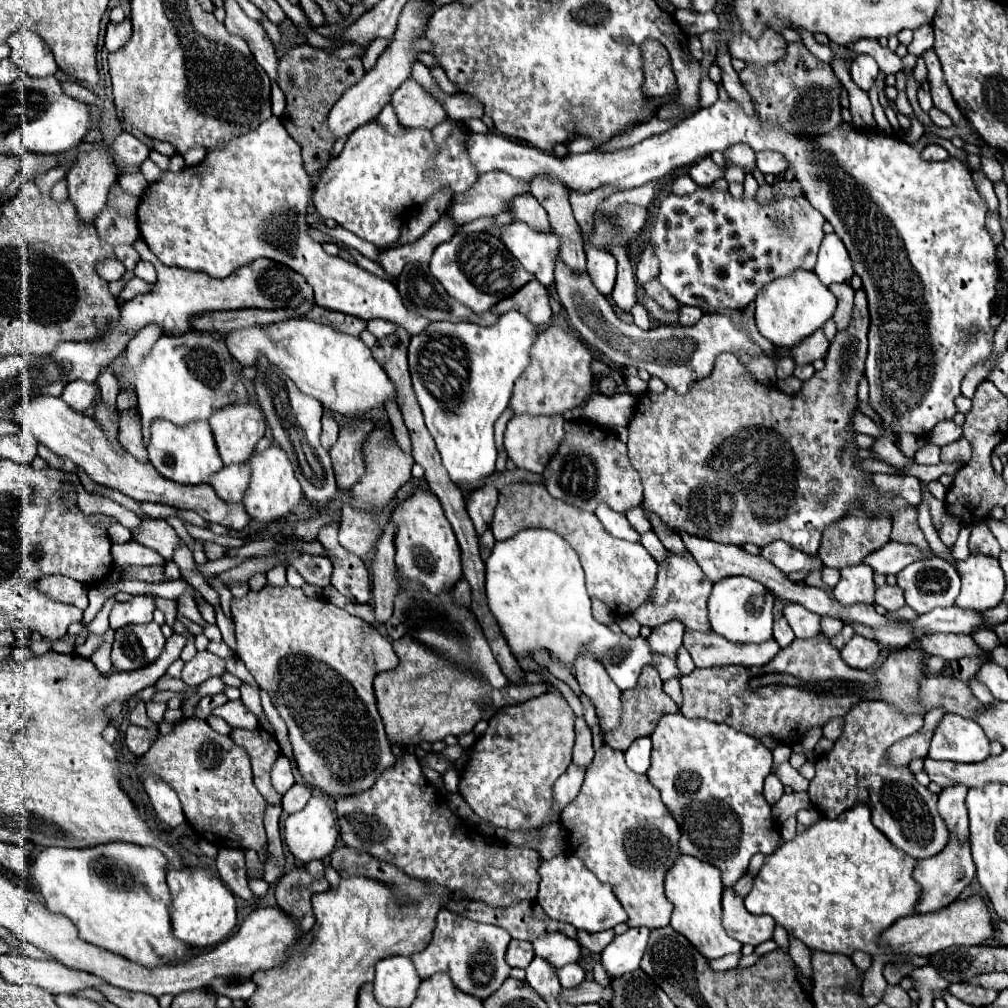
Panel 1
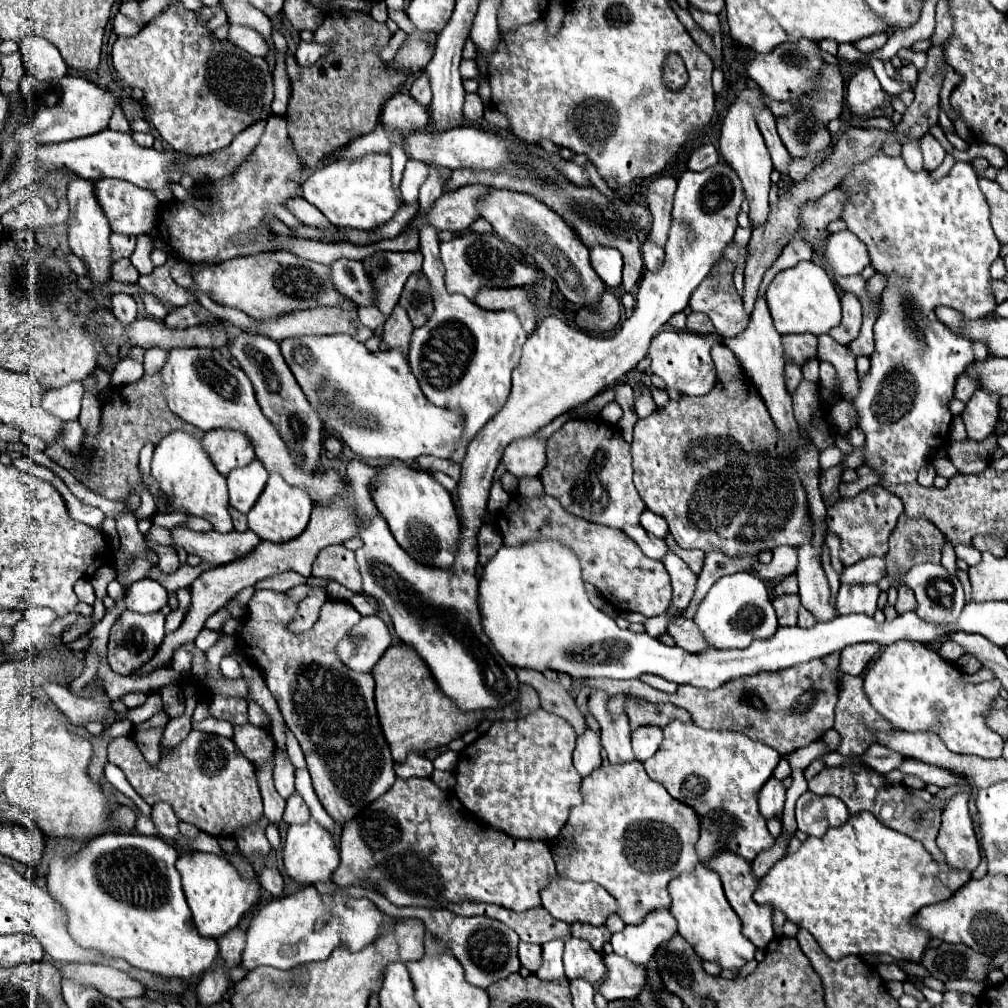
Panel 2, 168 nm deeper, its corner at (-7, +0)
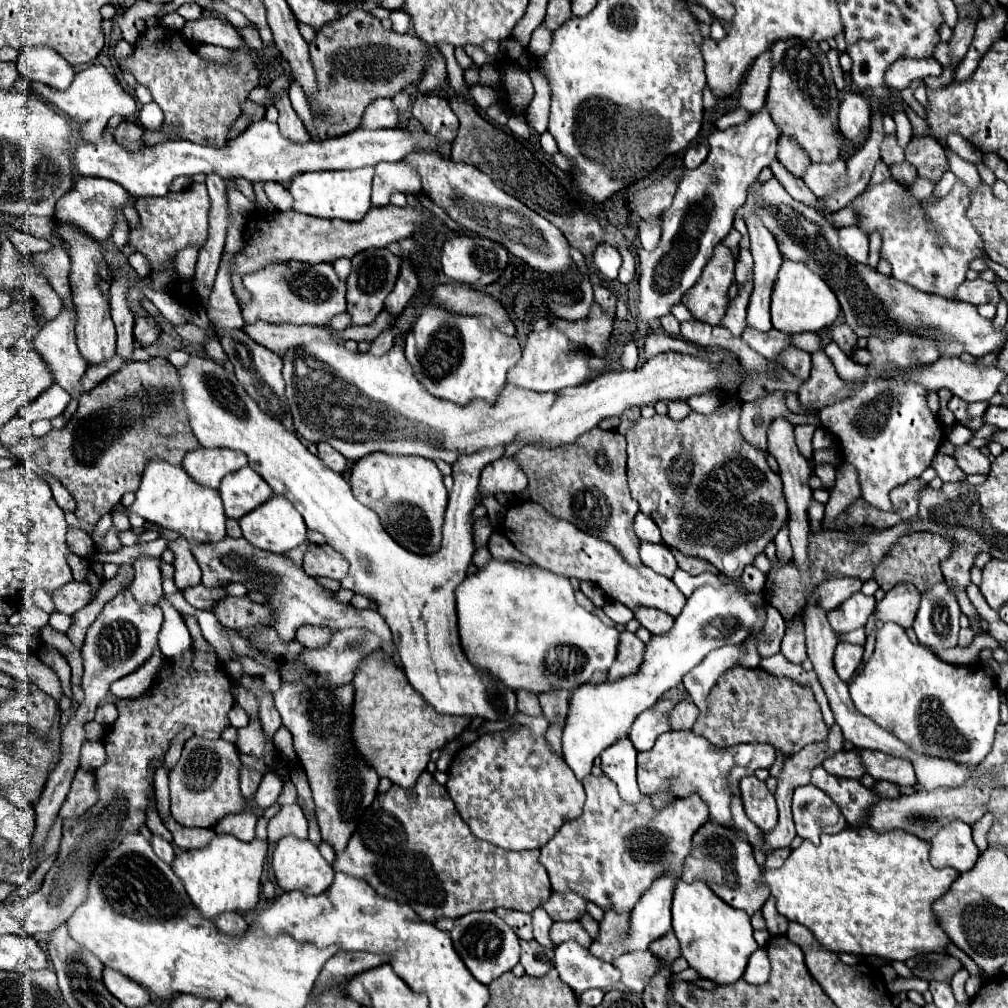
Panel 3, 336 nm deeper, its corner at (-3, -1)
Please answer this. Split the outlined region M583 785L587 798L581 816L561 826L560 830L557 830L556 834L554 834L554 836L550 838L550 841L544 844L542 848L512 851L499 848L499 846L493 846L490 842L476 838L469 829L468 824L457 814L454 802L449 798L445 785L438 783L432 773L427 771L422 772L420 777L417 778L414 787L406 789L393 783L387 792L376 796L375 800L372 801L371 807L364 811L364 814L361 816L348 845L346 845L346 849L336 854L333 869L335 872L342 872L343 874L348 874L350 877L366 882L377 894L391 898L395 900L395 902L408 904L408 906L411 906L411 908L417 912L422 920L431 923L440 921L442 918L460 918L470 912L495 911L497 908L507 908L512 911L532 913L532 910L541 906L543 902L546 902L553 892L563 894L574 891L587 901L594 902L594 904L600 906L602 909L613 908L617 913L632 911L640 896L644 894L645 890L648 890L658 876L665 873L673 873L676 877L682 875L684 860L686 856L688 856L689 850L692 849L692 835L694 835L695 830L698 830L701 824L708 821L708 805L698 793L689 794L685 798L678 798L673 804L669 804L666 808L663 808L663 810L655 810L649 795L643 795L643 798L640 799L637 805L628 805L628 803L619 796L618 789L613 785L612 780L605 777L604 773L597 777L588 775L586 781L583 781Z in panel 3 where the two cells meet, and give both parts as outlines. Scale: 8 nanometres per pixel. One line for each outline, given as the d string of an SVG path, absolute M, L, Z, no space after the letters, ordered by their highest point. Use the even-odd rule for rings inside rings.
M425 771L417 778L414 787L406 789L393 783L387 792L376 796L375 800L372 801L371 807L364 811L364 814L361 816L348 845L346 845L346 849L336 854L333 869L335 872L342 872L343 874L348 874L350 877L366 882L377 894L391 898L395 900L395 902L408 904L408 906L411 906L411 908L417 912L422 920L435 923L442 918L456 919L470 912L495 911L497 908L507 908L512 911L532 913L534 908L541 906L541 904L546 902L551 894L553 894L549 874L542 863L540 863L539 856L539 849L520 851L505 850L505 848L493 846L490 842L476 838L469 829L468 824L457 814L454 802L449 798L445 785L438 783L432 773Z
M604 773L597 777L594 775L588 775L586 777L586 781L583 781L583 785L587 798L585 800L581 816L566 822L566 824L561 826L560 830L557 830L556 834L550 838L550 841L547 844L544 844L542 848L539 848L540 863L542 863L549 874L553 892L563 894L574 891L587 901L594 902L594 904L600 906L602 909L613 908L617 913L632 911L640 896L644 894L645 890L648 890L652 882L656 880L658 876L665 873L673 873L676 877L680 877L682 875L684 860L686 859L686 856L688 856L689 850L692 849L692 835L694 835L695 830L698 830L701 824L708 821L708 805L703 801L703 798L700 797L698 793L689 794L685 798L678 798L673 804L669 804L666 808L663 808L663 810L655 810L655 807L652 806L652 800L649 795L643 795L643 798L640 799L640 802L637 805L628 805L628 803L626 803L625 800L622 800L621 796L619 796L618 789L613 785L612 780L605 777Z

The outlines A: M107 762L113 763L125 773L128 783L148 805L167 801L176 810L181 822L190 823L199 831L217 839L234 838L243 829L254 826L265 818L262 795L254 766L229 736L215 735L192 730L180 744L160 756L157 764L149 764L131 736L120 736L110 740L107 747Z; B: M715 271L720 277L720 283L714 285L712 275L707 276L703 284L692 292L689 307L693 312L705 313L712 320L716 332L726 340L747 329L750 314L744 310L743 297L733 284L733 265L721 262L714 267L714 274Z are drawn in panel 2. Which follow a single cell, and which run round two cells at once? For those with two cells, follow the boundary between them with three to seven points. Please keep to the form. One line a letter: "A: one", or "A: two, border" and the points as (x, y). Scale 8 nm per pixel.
A: one
B: one

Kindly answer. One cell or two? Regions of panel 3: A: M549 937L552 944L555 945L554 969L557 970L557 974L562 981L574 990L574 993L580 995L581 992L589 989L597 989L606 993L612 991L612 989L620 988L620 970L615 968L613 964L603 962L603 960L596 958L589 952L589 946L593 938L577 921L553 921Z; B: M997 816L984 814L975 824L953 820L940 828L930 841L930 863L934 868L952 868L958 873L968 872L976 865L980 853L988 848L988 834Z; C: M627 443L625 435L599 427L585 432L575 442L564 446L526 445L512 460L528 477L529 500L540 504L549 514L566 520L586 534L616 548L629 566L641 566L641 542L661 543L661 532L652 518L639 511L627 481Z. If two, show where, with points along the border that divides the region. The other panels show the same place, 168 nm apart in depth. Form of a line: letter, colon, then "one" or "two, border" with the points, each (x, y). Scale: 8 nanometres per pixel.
A: two, border (555, 946), (564, 941), (574, 940), (588, 949)
B: two, border (971, 825), (971, 837), (980, 852)
C: two, border (638, 510), (633, 517), (632, 526), (633, 532), (641, 541)

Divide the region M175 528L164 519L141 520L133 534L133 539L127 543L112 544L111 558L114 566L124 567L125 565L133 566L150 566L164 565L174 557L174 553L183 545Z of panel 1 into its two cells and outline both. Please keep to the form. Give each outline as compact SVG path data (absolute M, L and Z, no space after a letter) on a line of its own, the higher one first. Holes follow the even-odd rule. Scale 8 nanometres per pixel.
M152 518L141 520L134 531L133 539L157 551L165 562L174 557L174 553L184 542L170 523L164 519Z
M130 540L127 543L112 544L111 558L114 566L124 567L125 565L133 566L150 566L164 565L165 559L145 545L141 545L137 540Z

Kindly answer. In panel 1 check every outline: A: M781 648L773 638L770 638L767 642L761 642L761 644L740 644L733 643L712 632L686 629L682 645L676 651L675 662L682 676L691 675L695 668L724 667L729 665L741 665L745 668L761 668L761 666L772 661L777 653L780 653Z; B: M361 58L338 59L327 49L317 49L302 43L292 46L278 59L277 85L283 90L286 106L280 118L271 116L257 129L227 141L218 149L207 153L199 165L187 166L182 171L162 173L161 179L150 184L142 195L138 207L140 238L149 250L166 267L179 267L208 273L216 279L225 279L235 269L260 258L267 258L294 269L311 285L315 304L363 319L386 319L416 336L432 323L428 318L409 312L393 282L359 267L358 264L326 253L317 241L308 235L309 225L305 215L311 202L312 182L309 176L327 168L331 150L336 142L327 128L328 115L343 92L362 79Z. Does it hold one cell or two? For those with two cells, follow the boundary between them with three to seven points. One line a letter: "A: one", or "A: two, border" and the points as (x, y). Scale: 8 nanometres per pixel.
A: two, border (682, 645), (690, 656), (697, 667)
B: two, border (280, 118), (280, 123), (298, 145), (302, 166), (309, 175)

